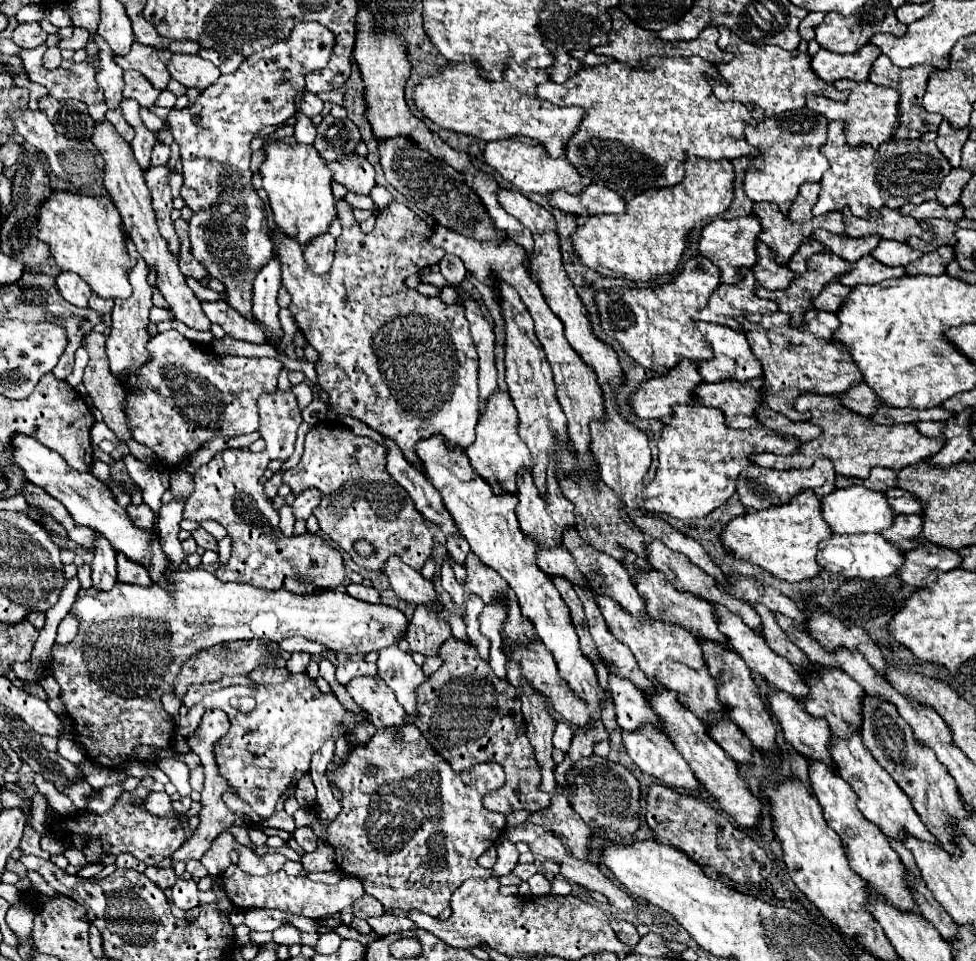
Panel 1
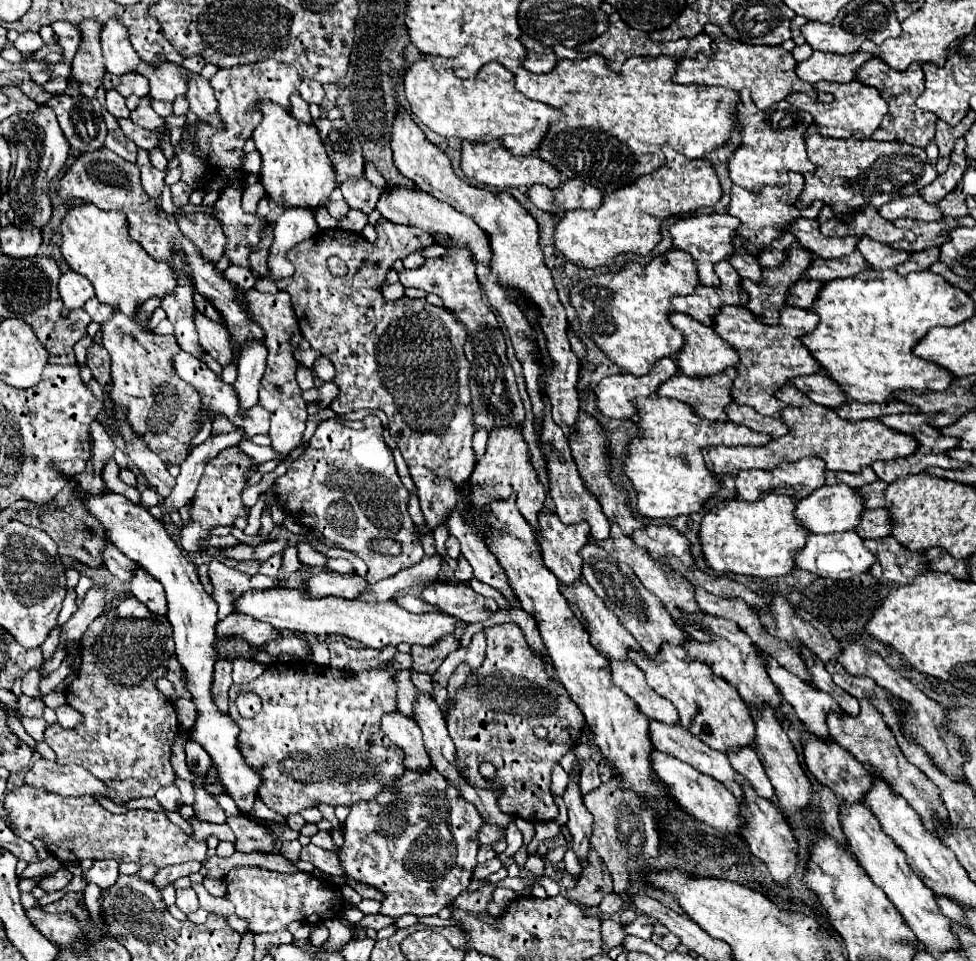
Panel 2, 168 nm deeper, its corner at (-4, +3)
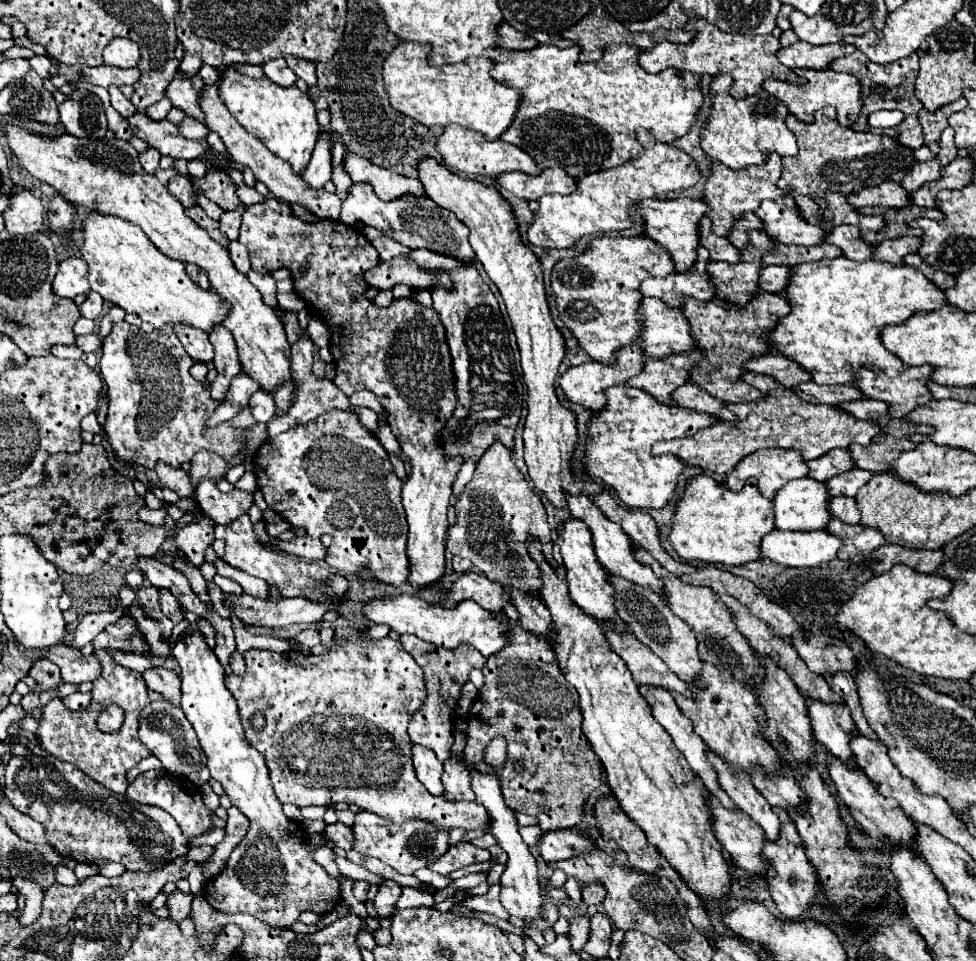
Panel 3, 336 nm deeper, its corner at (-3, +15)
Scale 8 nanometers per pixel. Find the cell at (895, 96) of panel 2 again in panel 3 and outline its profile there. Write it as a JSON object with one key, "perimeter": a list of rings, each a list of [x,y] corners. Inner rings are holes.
{"perimeter":[[[860,50],[852,52],[850,56],[844,56],[840,60],[834,60],[830,64],[832,70],[838,72],[848,72],[854,74],[860,84],[862,84],[862,92],[864,92],[864,112],[860,114],[860,120],[856,120],[856,124],[852,126],[854,130],[860,132],[868,132],[870,124],[868,124],[868,116],[876,110],[900,110],[904,114],[904,120],[896,126],[896,128],[886,128],[882,130],[882,134],[892,136],[894,140],[898,140],[900,144],[904,142],[906,146],[910,146],[912,150],[918,150],[924,144],[924,132],[918,120],[918,112],[924,108],[922,102],[914,96],[914,80],[918,76],[918,56],[906,56],[904,60],[896,60],[896,64],[874,64],[868,60],[868,56],[864,56]]]}

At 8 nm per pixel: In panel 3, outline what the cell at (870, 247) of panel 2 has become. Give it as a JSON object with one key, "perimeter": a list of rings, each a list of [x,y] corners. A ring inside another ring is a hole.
{"perimeter":[[[850,224],[832,228],[832,234],[828,236],[828,242],[830,244],[834,242],[838,248],[842,248],[844,256],[852,258],[852,260],[866,260],[866,258],[874,256],[874,246],[868,244],[866,240],[862,240],[860,232]]]}

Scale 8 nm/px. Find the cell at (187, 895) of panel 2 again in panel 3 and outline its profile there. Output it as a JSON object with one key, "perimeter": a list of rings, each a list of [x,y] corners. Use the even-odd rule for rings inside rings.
{"perimeter":[[[174,890],[170,896],[168,896],[168,908],[170,908],[170,918],[174,920],[182,920],[190,914],[192,910],[192,900],[194,900],[194,894],[186,894],[182,890]]]}

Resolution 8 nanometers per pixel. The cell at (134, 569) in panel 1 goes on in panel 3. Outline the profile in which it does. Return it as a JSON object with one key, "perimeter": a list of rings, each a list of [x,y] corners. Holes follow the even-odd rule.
{"perimeter":[[[158,588],[158,594],[160,594],[160,608],[162,608],[162,614],[168,616],[174,624],[182,622],[184,618],[180,616],[180,604],[178,600],[172,596],[172,592],[168,592],[168,588]]]}

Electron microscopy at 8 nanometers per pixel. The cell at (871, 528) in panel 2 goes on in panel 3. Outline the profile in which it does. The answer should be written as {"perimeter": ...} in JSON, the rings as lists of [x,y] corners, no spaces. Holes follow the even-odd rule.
{"perimeter":[[[836,496],[832,498],[832,504],[828,504],[828,508],[832,508],[834,518],[844,520],[846,524],[860,524],[860,508],[854,498]]]}

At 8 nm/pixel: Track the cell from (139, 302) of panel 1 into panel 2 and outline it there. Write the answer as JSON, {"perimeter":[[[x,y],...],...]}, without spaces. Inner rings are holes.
{"perimeter":[[[115,310],[113,318],[107,320],[101,330],[103,346],[111,354],[111,394],[109,396],[113,402],[113,410],[125,410],[125,420],[129,422],[133,432],[137,432],[137,436],[141,436],[141,440],[145,440],[147,448],[157,452],[157,456],[161,456],[161,460],[165,464],[171,462],[171,464],[179,466],[179,464],[183,464],[183,460],[187,456],[193,436],[199,432],[199,428],[193,428],[193,420],[197,420],[197,408],[201,408],[201,396],[191,384],[183,382],[173,370],[173,356],[179,352],[174,335],[143,332],[145,322],[137,324],[135,320],[137,320],[137,316],[125,316]]]}

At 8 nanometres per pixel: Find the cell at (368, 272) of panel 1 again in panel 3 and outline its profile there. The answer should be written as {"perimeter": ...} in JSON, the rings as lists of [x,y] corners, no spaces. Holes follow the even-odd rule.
{"perimeter":[[[268,197],[246,208],[238,240],[248,248],[252,270],[272,274],[278,268],[288,268],[296,294],[306,302],[310,314],[328,326],[330,352],[336,366],[334,384],[346,396],[358,390],[374,392],[388,412],[388,424],[412,466],[402,490],[410,526],[408,582],[414,586],[438,582],[446,566],[446,510],[456,474],[464,464],[462,456],[444,456],[440,442],[440,432],[452,416],[458,396],[446,328],[438,312],[412,298],[394,300],[386,308],[378,308],[368,300],[366,290],[370,286],[364,280],[364,272],[376,266],[376,248],[360,230],[340,220],[304,222],[294,216],[290,204]]]}

